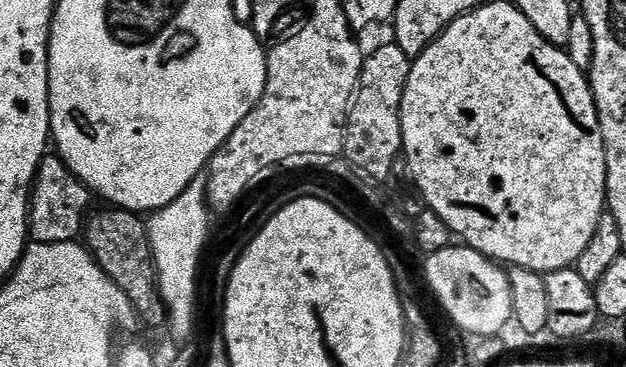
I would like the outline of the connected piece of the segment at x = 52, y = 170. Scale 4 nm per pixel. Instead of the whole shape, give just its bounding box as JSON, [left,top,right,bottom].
[27,154,93,243]

